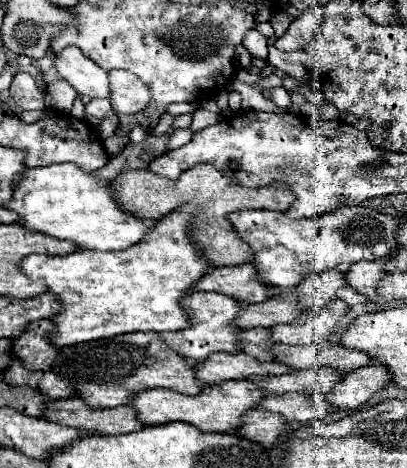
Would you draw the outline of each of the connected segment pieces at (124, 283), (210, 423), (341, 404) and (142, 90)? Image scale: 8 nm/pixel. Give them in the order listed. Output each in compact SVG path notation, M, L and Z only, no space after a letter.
M175 209L173 213L167 213L161 217L153 229L149 231L149 237L145 241L139 241L137 245L131 245L123 251L73 251L69 255L27 255L21 261L21 273L29 279L43 281L47 291L57 297L61 303L61 311L55 313L49 321L53 323L53 329L49 331L49 341L63 347L63 345L77 345L83 341L95 341L95 339L107 339L121 333L133 333L133 331L179 331L189 327L189 317L179 307L181 297L187 295L189 285L195 285L199 277L209 273L213 267L197 257L197 249L191 243L189 237L189 219L191 213L181 209Z
M225 381L219 385L207 385L197 395L181 395L171 389L149 389L139 391L131 405L137 409L137 419L143 425L163 425L171 421L183 421L197 427L203 433L235 433L237 425L241 425L241 415L249 409L255 409L267 393L251 383L251 381Z
M365 365L351 373L345 373L341 381L325 395L325 401L333 401L337 409L359 409L379 389L391 381L391 375L381 365Z
M109 71L109 101L113 105L115 113L139 113L145 109L145 105L151 99L149 89L129 71Z

